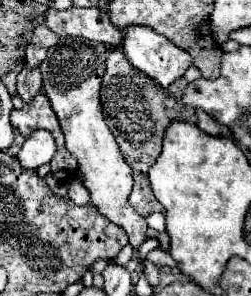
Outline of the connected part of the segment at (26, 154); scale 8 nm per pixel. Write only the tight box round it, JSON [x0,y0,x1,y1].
[17,130,55,170]

